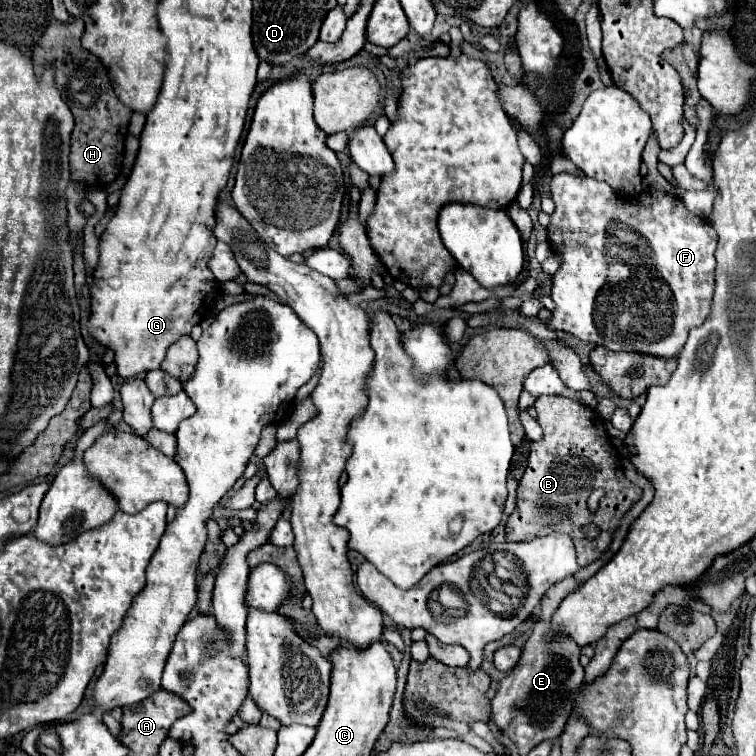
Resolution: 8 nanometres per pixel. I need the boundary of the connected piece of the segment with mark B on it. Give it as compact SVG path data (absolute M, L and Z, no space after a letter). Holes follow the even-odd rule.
M554 394L536 398L534 408L544 436L530 446L528 466L518 486L518 504L506 522L506 540L520 542L548 532L564 532L574 540L578 564L588 566L608 550L620 520L634 502L640 500L642 488L624 476L620 454L614 444L610 444L612 440L594 408ZM596 488L602 488L604 496L600 498L598 510L592 514L586 502ZM588 522L600 528L596 540L588 540L580 532L580 526Z

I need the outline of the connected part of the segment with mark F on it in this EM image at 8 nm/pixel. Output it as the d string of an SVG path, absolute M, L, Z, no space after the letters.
M568 172L554 176L550 190L556 210L550 216L548 242L560 256L560 268L552 276L552 300L556 308L550 320L542 324L614 352L674 358L682 350L682 344L686 344L690 328L702 324L710 312L716 264L714 228L704 218L692 214L682 198L666 192L642 192L626 200L606 182Z

